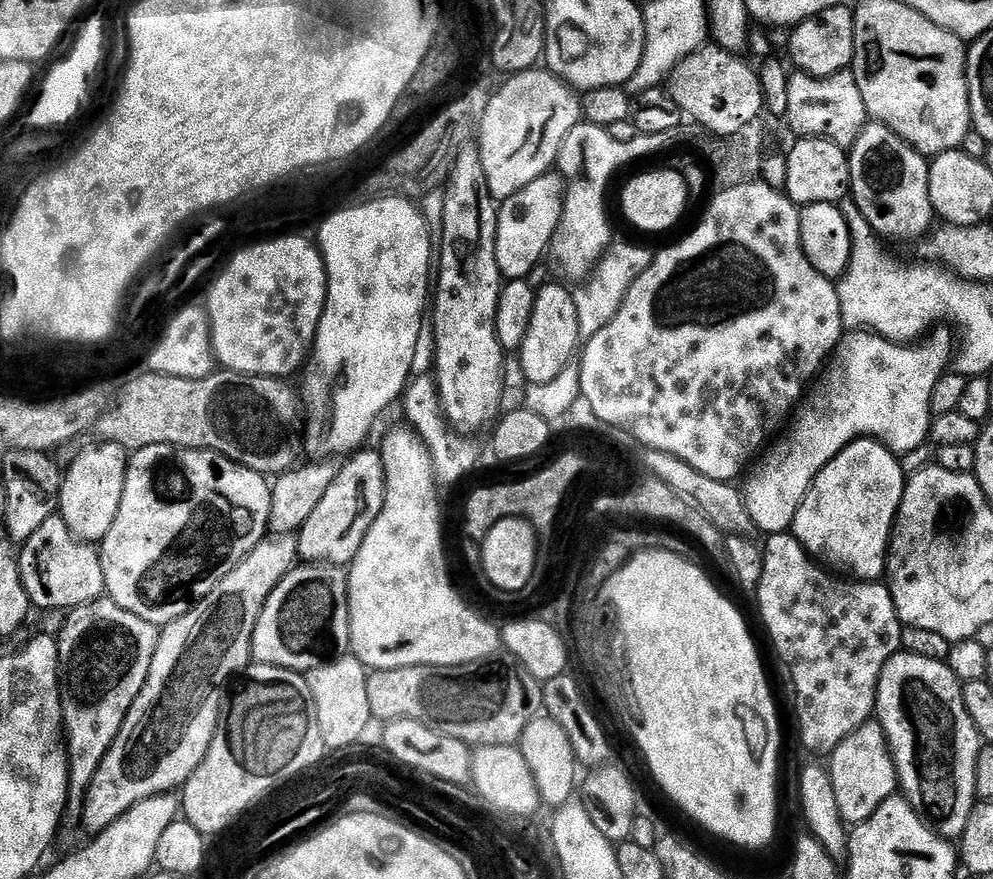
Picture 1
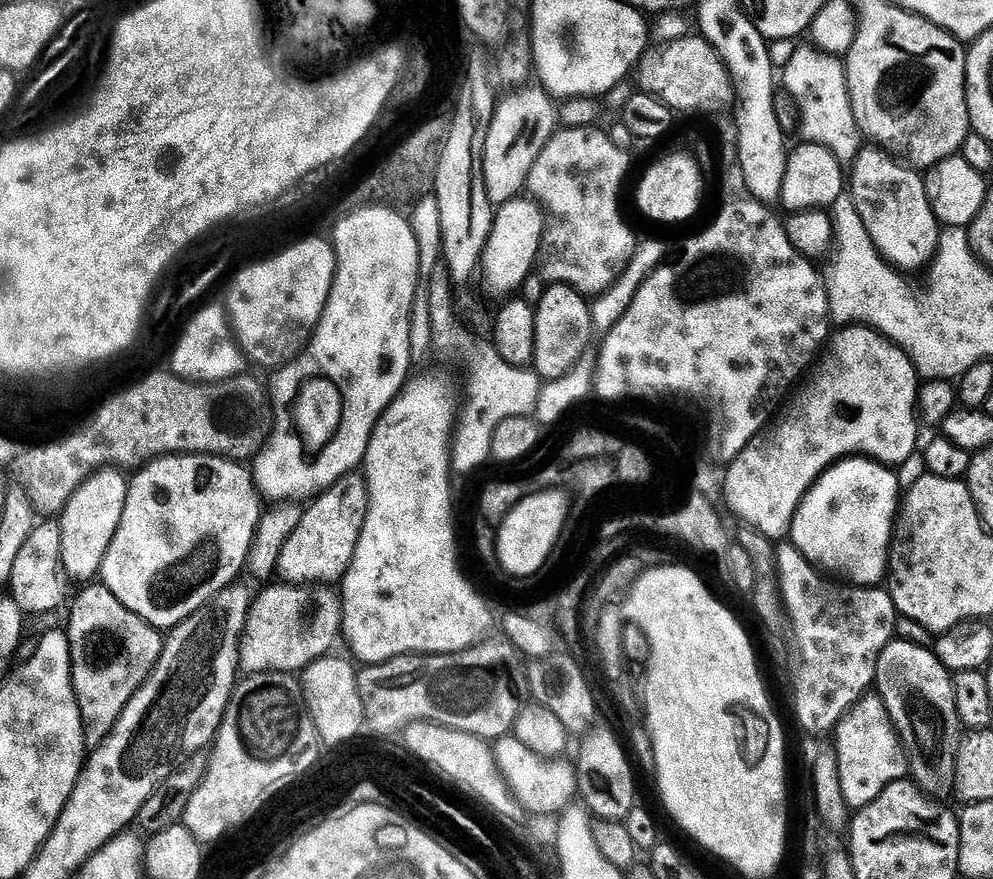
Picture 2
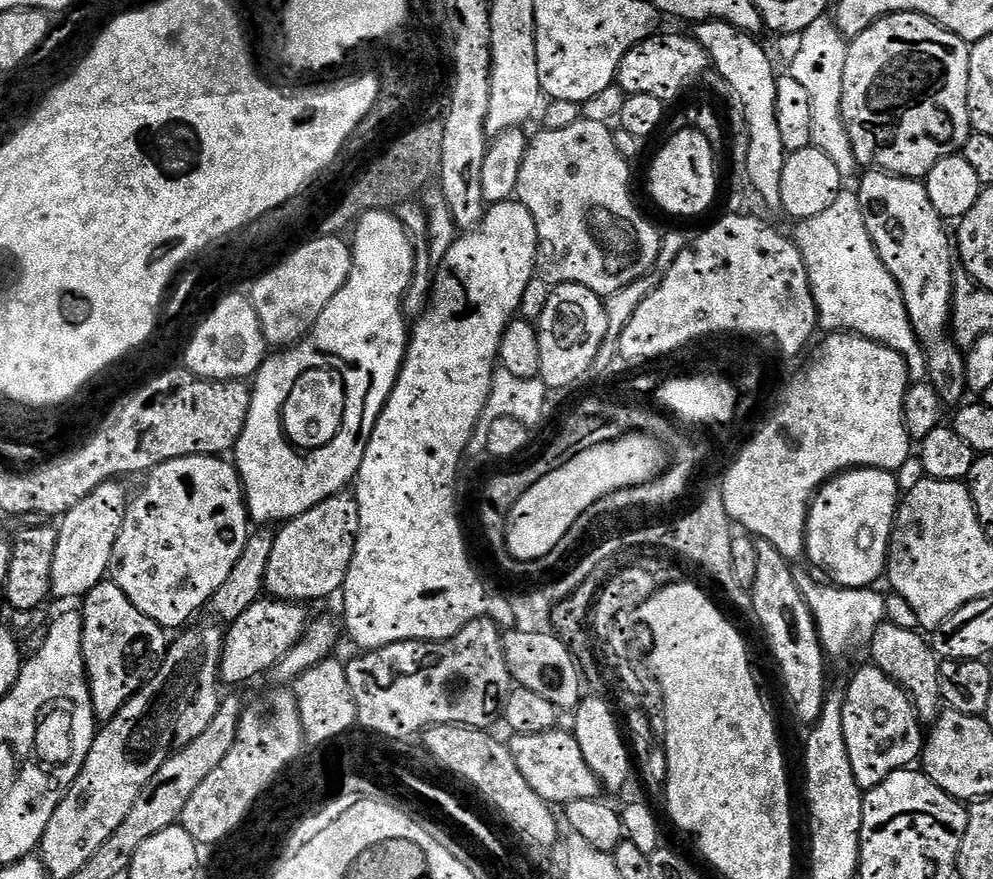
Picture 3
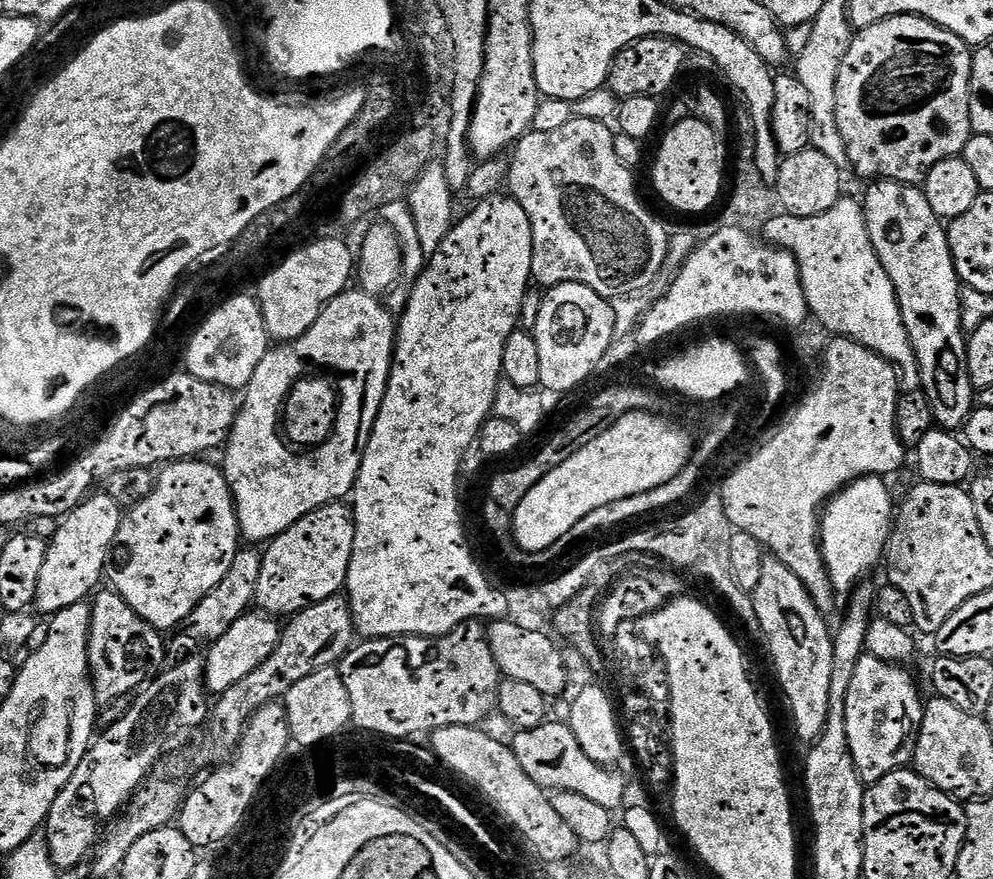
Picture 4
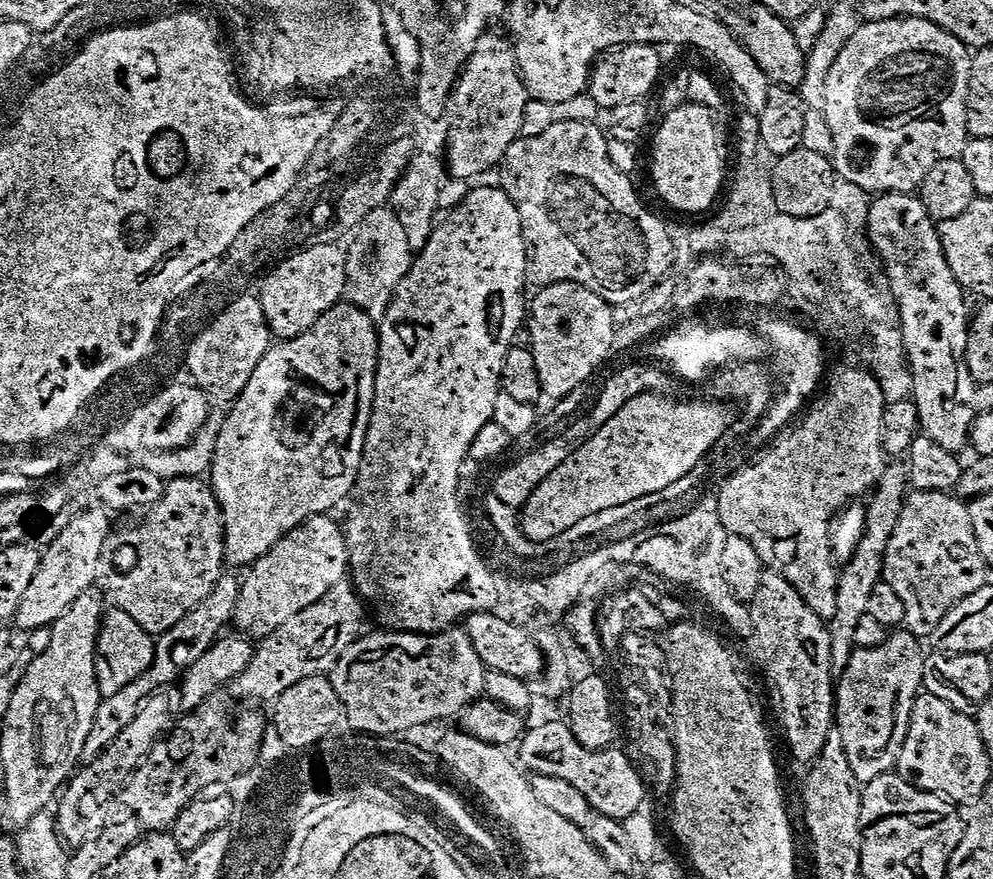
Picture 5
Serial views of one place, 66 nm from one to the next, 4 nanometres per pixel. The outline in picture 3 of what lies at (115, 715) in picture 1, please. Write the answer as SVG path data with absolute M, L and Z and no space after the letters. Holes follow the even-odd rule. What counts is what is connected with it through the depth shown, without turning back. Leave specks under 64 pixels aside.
M111 579L94 585L82 604L82 658L88 693L97 721L107 722L152 679L152 673L168 654L170 636L158 622L146 618Z

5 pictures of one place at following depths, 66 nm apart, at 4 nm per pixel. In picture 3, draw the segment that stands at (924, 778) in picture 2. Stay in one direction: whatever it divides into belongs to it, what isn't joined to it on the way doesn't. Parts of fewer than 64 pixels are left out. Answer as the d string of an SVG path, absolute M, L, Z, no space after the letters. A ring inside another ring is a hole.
M881 624L879 633L870 645L871 663L886 673L908 693L916 710L917 717L935 718L942 711L942 695L940 692L940 664L938 657L928 644L919 636L919 631L911 632L908 628L899 628L896 624Z

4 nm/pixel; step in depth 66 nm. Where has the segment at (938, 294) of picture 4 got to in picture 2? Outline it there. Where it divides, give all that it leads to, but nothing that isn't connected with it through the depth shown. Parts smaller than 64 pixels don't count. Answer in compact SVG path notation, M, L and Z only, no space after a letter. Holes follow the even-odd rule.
M864 146L850 165L850 195L858 210L858 218L866 226L874 246L889 264L900 270L931 265L940 246L942 225L936 219L926 194L925 177L915 167L901 162L879 146Z

